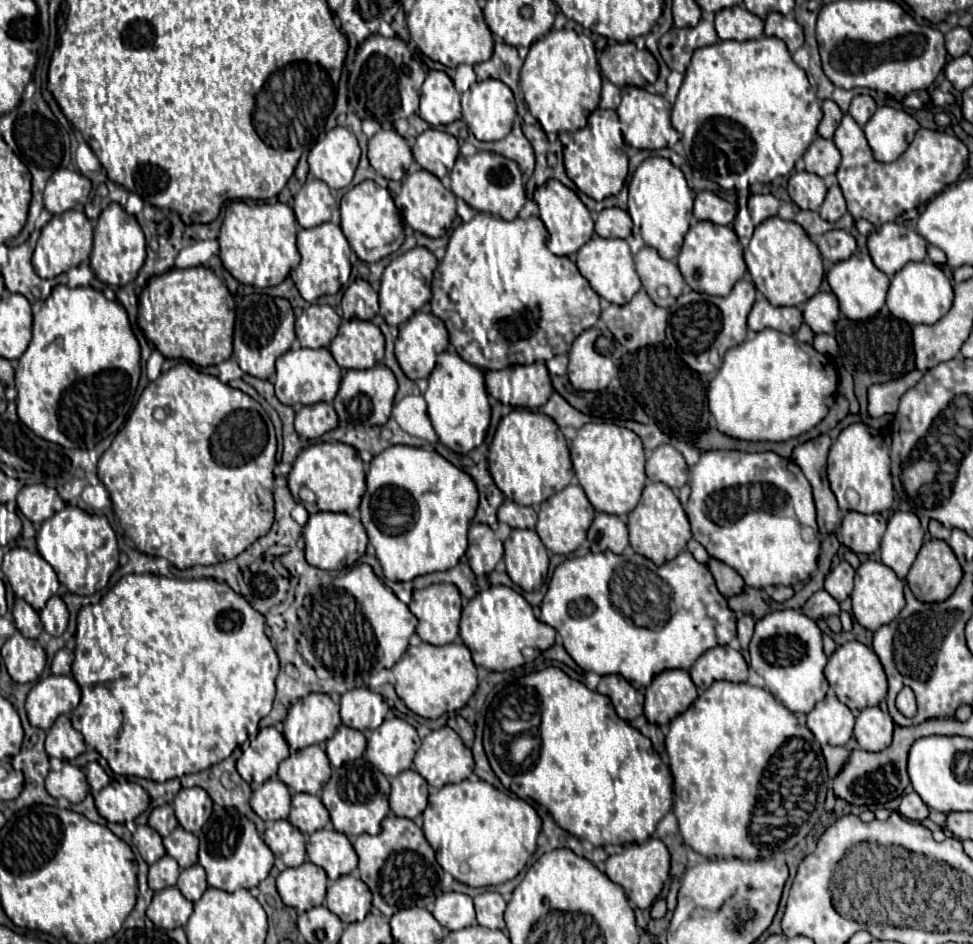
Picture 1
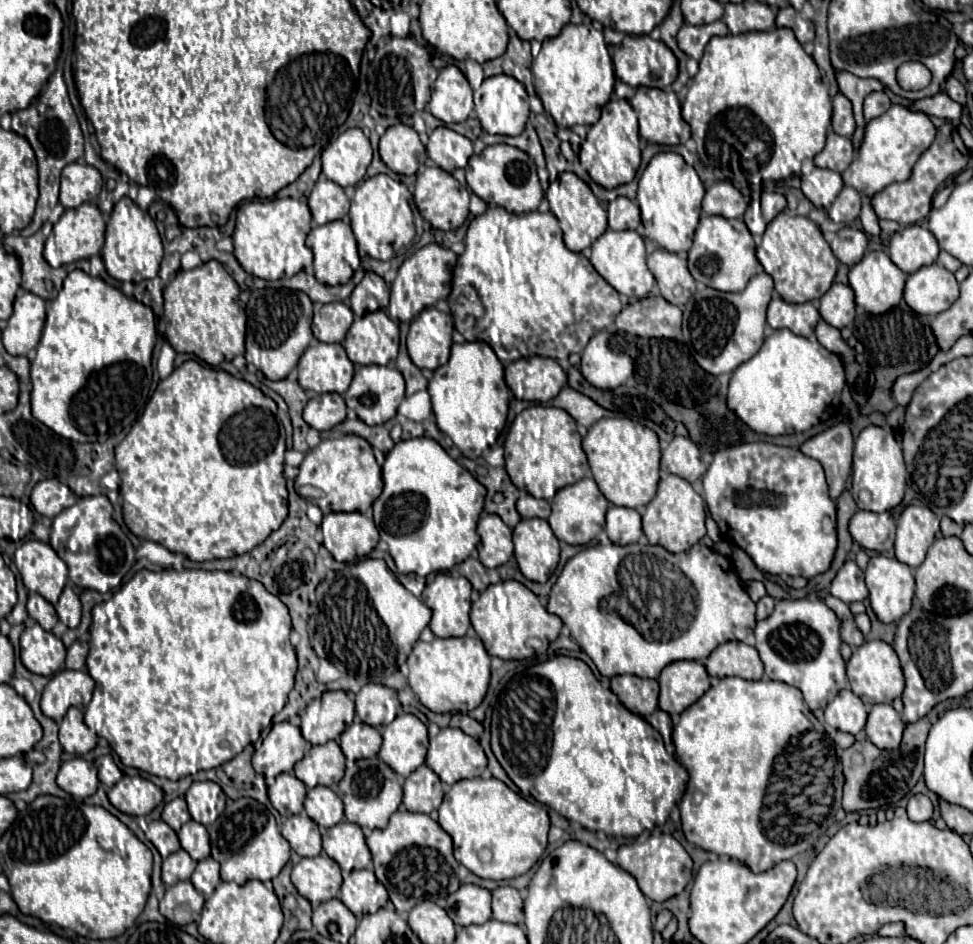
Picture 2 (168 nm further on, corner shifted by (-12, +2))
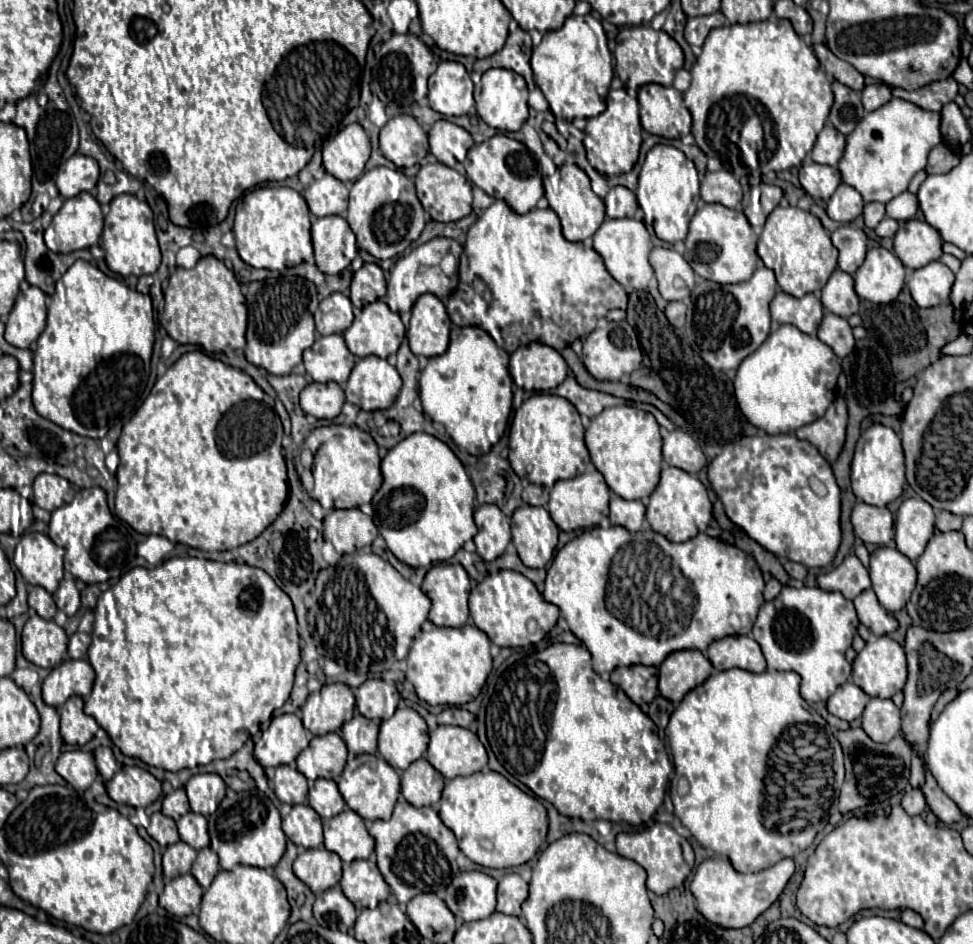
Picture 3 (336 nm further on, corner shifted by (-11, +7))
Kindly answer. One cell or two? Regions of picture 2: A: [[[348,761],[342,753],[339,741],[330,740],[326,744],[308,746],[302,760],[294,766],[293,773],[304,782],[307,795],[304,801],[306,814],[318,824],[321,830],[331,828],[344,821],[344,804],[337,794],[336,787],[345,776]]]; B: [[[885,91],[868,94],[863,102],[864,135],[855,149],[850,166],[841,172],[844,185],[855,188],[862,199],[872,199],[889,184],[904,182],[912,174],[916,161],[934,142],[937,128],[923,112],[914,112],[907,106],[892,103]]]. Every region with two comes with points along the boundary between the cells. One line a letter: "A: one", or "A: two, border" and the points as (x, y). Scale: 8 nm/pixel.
A: two, border (335, 788), (316, 785), (307, 789)
B: two, border (893, 103), (881, 114), (866, 122)

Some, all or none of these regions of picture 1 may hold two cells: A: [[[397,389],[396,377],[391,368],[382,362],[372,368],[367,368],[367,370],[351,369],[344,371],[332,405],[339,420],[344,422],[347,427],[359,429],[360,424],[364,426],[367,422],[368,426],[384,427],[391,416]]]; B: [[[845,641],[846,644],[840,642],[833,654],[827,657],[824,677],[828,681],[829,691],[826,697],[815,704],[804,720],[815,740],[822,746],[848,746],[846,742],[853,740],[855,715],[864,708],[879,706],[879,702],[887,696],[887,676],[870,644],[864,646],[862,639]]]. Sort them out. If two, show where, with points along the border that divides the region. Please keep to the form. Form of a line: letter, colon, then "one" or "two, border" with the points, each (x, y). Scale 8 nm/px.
A: one
B: two, border (829, 689), (842, 702), (855, 714)

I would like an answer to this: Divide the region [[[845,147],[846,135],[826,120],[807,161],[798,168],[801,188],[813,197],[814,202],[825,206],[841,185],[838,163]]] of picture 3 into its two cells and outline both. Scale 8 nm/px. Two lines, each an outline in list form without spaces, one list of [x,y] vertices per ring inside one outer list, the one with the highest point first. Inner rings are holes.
[[[826,120],[825,126],[818,133],[817,141],[811,150],[808,159],[814,163],[832,165],[838,168],[838,163],[843,157],[846,147],[846,135]]]
[[[807,159],[798,170],[801,188],[813,197],[814,202],[824,206],[842,182],[839,168],[832,165],[814,163]]]

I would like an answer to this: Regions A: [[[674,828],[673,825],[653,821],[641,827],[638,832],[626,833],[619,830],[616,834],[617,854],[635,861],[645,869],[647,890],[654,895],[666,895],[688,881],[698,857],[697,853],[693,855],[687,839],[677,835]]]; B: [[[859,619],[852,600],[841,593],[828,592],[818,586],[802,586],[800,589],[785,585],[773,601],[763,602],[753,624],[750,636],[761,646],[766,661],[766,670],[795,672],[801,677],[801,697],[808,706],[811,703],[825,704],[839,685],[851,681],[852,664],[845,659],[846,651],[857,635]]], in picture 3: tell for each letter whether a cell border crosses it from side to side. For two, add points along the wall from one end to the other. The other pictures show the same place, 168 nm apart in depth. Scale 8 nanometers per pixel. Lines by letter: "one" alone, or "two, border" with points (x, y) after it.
A: one
B: one

